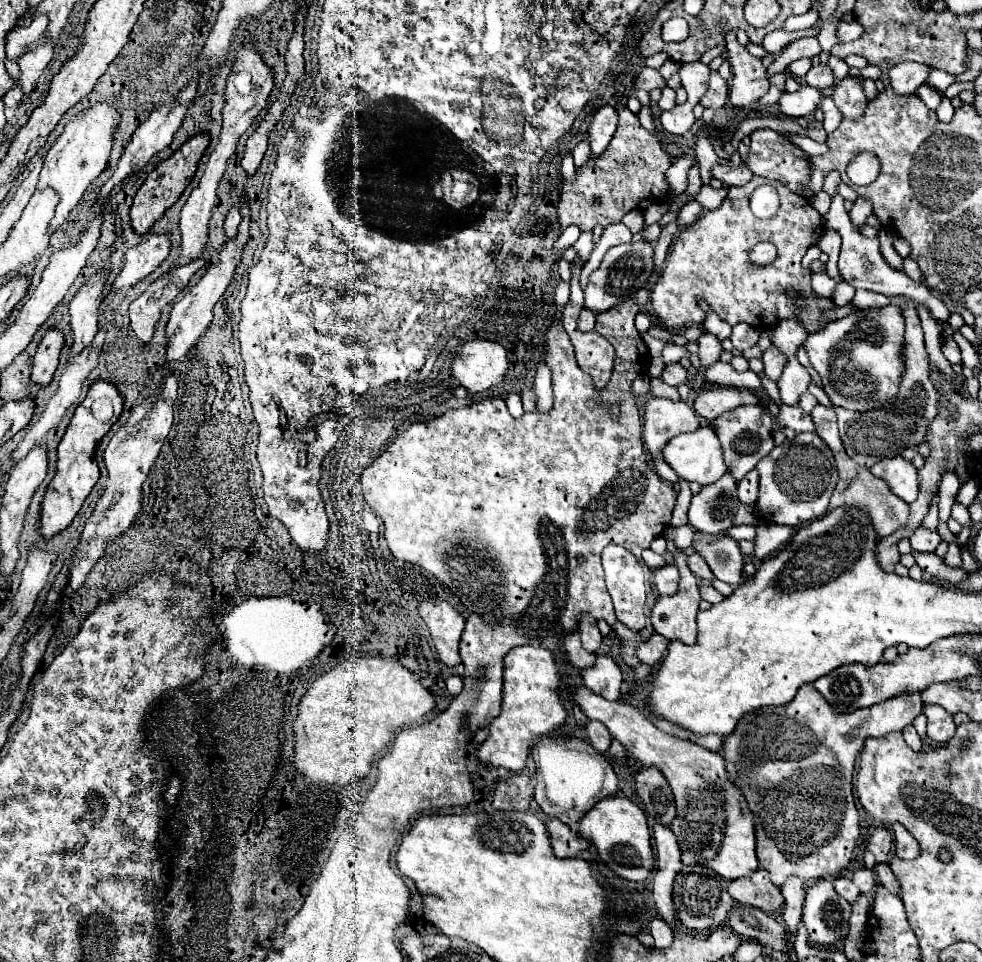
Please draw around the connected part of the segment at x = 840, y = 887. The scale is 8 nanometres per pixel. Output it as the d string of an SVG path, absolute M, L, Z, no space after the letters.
M838 878L838 880L834 882L834 888L836 888L836 892L838 892L844 900L848 900L850 904L854 904L856 898L860 896L860 890L854 886L854 882L852 882L850 878Z

